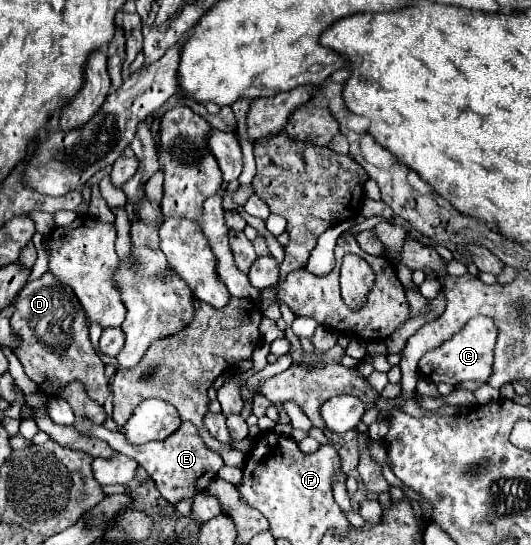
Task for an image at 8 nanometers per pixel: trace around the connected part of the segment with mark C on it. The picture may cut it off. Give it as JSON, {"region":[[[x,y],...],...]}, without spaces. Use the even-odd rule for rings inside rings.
{"region":[[[473,318],[467,322],[467,326],[455,334],[451,340],[443,342],[439,348],[427,352],[419,360],[419,372],[431,380],[431,382],[447,382],[451,386],[475,380],[475,382],[487,382],[491,376],[493,366],[493,346],[495,346],[495,324],[489,318]]]}

